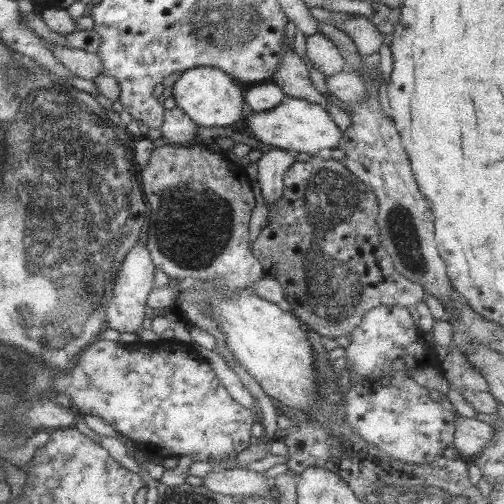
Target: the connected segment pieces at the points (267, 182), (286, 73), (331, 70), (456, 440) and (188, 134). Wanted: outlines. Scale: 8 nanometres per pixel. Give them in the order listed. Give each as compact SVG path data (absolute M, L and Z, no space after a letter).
M277 147L265 151L256 161L256 181L260 186L260 194L265 199L267 210L273 201L281 199L284 187L282 178L285 169L293 162L295 159L287 151Z
M286 33L284 50L281 51L281 54L283 54L281 55L281 64L270 81L275 83L284 95L296 97L299 100L311 101L327 111L326 99L313 88L309 80L307 66L289 45L290 40L290 33Z
M316 32L306 37L305 52L312 68L317 69L324 77L345 70L344 59L331 40L323 34Z
M458 415L455 427L451 446L457 449L459 456L479 455L492 442L493 427L479 420Z
M177 107L165 112L160 130L163 138L167 138L168 144L184 146L206 144L206 141L201 142L196 136L194 122Z

